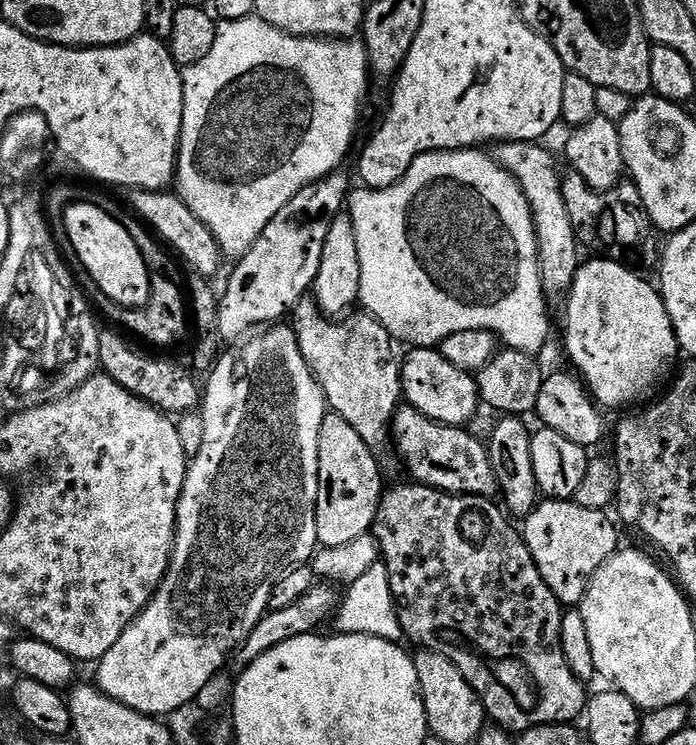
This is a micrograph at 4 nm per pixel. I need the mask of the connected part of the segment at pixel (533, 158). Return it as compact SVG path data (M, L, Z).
M517 138L501 143L494 152L495 159L501 167L507 169L523 190L528 205L531 206L532 220L535 222L538 243L538 259L542 288L547 301L563 301L570 291L582 258L578 256L575 229L569 211L566 210L565 198L562 194L562 171L558 168L555 156L544 146L530 142L528 138Z

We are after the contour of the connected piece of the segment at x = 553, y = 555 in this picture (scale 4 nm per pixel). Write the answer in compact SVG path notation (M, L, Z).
M551 498L541 499L535 510L528 513L523 521L522 539L553 592L560 594L563 588L569 588L579 593L585 587L586 578L591 577L608 559L610 550L617 547L616 528L604 515L603 511L583 508L572 500Z

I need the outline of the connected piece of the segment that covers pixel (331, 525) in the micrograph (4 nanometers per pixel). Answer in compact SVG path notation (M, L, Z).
M328 414L322 422L322 430L318 434L318 474L314 489L312 518L316 522L316 539L323 547L337 548L346 546L346 542L354 542L354 538L365 535L368 527L378 520L380 501L386 491L386 483L380 477L380 464L376 461L373 445L367 444L360 437L354 426L342 417Z

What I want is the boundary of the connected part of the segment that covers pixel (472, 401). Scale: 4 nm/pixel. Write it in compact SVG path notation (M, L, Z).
M417 348L409 351L409 353L409 356L404 360L404 364L402 360L402 367L400 368L403 399L434 423L459 426L471 425L470 422L475 418L476 411L482 408L480 385L477 377L471 372L458 370L458 366L446 362L446 358L442 358L439 351L430 348Z

